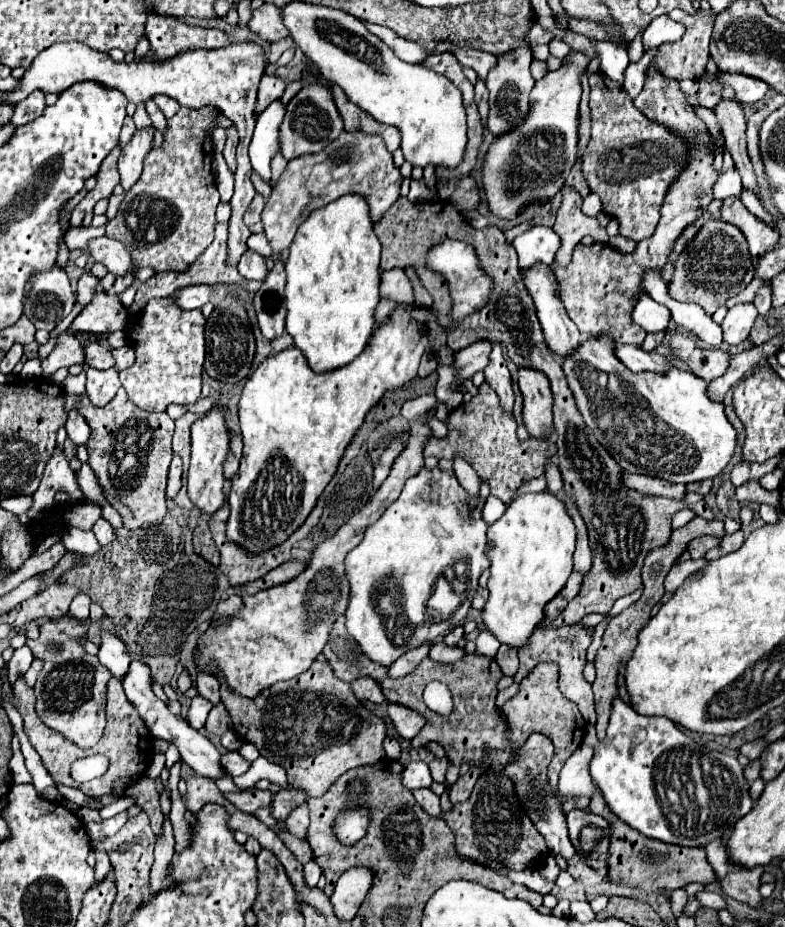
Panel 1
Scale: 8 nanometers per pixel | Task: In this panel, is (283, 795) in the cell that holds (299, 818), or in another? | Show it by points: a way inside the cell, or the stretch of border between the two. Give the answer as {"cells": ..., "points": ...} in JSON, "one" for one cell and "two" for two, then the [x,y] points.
{"cells":"two","points":[[284,822],[295,810],[295,807],[298,807],[299,805],[302,805],[303,803],[307,802]]}

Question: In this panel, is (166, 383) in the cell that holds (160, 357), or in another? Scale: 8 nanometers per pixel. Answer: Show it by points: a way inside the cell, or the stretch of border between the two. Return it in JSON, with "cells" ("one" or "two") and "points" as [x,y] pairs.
{"cells":"one","points":[[157,384]]}

